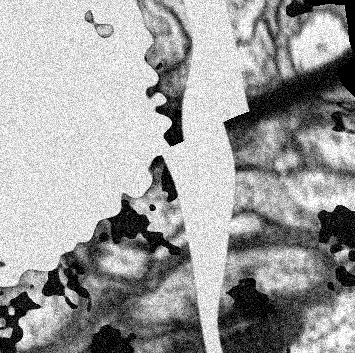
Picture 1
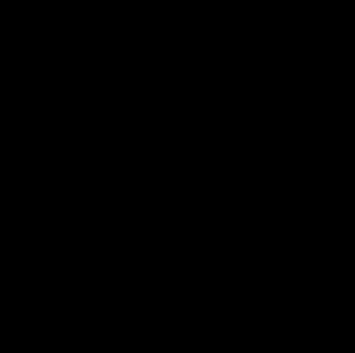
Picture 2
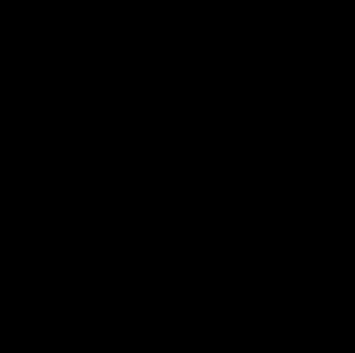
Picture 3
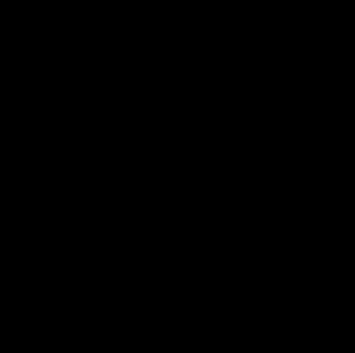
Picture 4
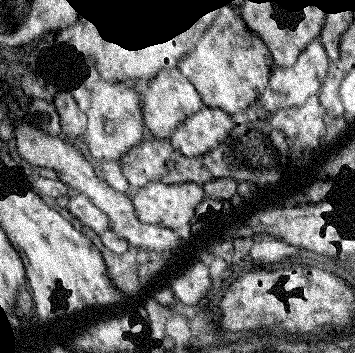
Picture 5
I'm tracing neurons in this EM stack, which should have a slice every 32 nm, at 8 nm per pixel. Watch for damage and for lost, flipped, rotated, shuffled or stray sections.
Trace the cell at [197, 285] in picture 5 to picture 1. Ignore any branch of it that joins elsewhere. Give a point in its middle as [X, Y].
[117, 259]

